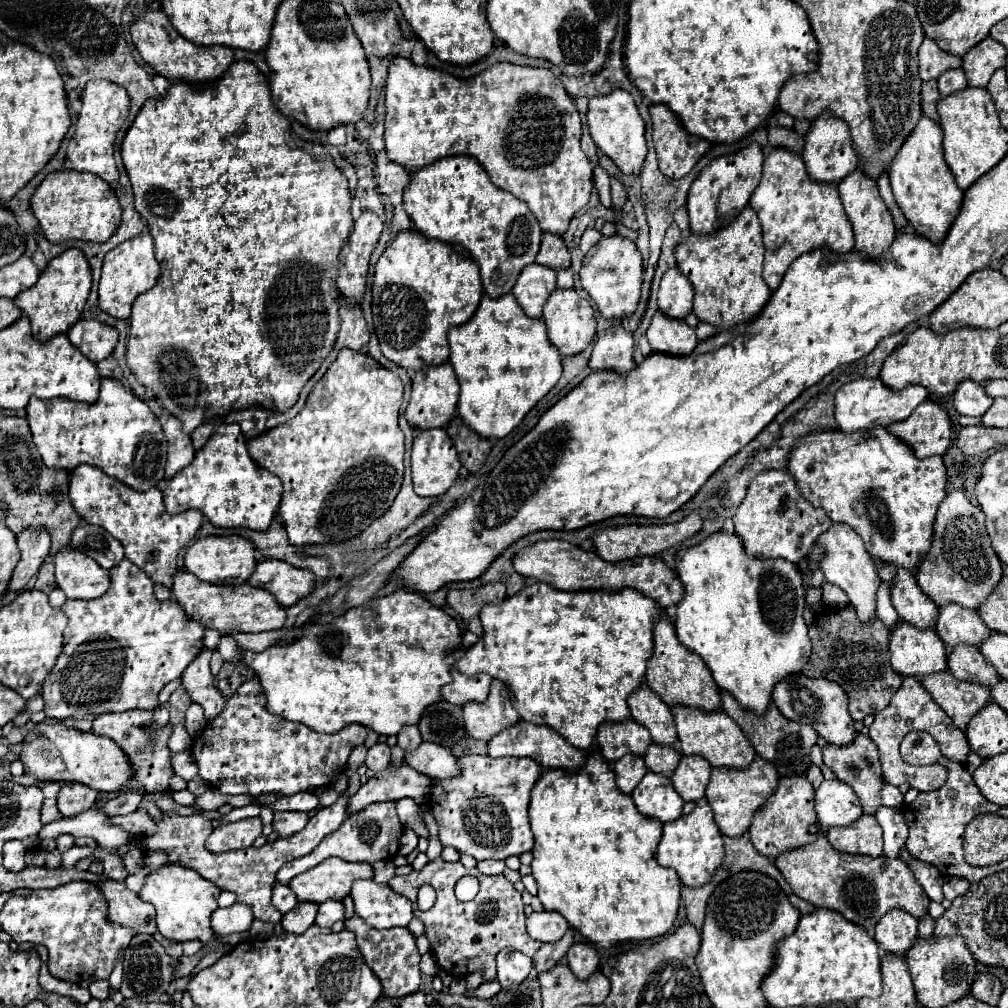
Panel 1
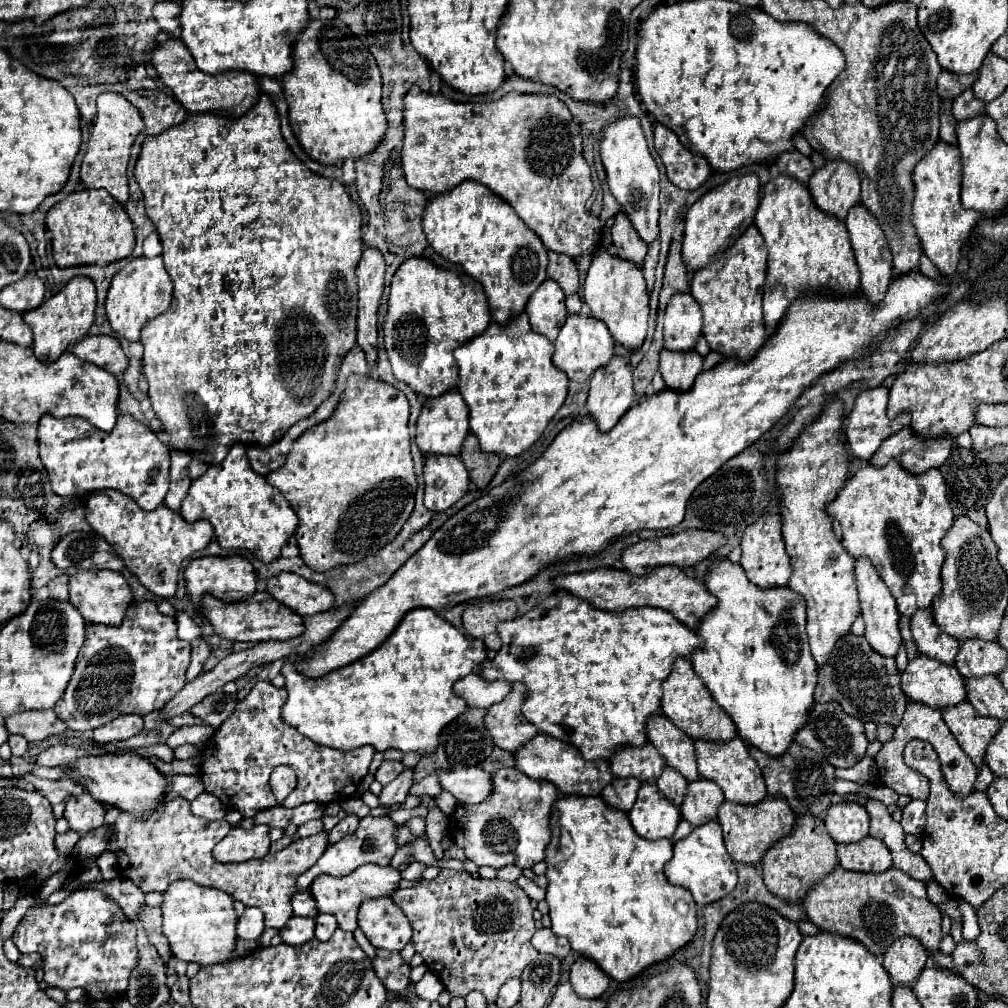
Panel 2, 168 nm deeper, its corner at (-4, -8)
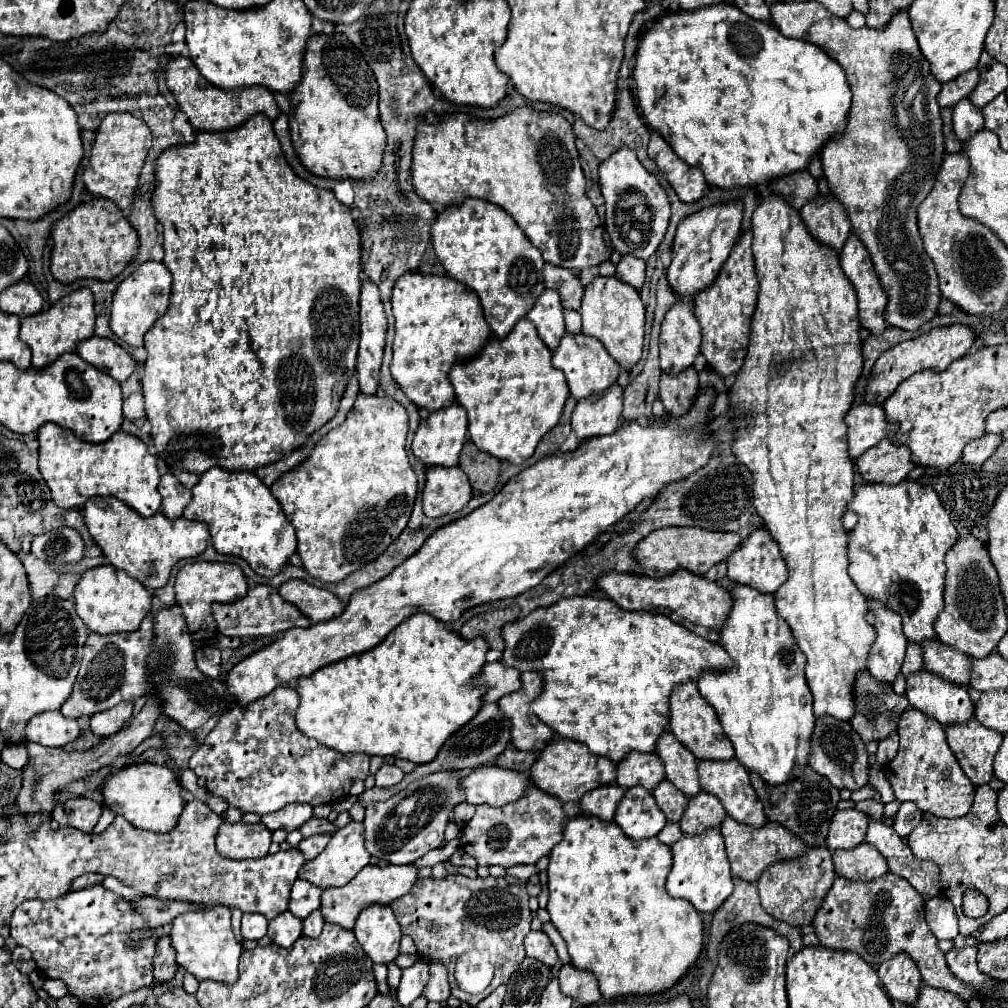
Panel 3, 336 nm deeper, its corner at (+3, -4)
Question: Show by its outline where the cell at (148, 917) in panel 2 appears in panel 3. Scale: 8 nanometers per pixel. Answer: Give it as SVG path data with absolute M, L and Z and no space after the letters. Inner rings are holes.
M163 934L163 936L157 940L157 952L155 952L155 960L153 960L155 982L173 980L175 970L177 970L177 962L175 962L173 944L171 944L171 938Z

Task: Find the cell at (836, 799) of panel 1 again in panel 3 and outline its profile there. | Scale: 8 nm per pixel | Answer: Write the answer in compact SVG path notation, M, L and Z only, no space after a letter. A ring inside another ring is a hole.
M857 808L849 810L837 810L831 818L829 832L827 832L827 848L855 848L865 840L865 830L869 824L869 816L859 812Z

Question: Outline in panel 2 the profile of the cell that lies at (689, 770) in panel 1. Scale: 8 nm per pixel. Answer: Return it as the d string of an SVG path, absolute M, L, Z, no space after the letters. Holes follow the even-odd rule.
M696 780L688 784L686 798L680 806L682 818L692 824L692 828L716 820L718 808L724 802L722 790L712 780Z

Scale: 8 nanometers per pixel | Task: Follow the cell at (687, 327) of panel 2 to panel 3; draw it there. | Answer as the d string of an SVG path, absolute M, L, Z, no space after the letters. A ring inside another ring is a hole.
M677 302L663 318L659 334L659 356L663 372L681 372L699 354L701 328L691 304Z

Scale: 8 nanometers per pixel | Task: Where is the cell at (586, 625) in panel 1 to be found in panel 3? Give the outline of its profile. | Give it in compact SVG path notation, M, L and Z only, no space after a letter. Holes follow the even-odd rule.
M585 594L585 596L573 596L573 598L561 598L551 606L545 608L537 608L533 610L529 616L509 622L501 628L501 636L505 640L505 650L503 650L503 658L501 662L509 668L515 668L519 672L523 670L533 670L543 674L543 690L541 694L531 702L531 710L535 716L541 718L541 722L545 722L555 734L559 734L561 738L569 738L575 742L581 742L589 748L589 752L593 754L601 754L607 756L613 762L619 762L627 752L631 750L639 750L639 752L653 752L655 750L655 742L661 736L661 732L667 730L669 726L669 694L671 690L685 682L685 680L697 680L697 676L701 674L701 670L709 668L709 670L727 670L731 668L731 660L729 654L719 646L713 644L709 640L699 638L697 634L685 630L681 624L675 624L673 620L669 620L665 614L653 614L653 612L627 612L621 610L619 606L615 606L609 598L603 596L595 596L595 594Z

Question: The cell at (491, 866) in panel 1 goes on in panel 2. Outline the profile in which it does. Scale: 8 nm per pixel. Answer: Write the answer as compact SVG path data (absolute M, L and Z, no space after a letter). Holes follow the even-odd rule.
M512 864L512 866L504 866L498 870L498 878L500 880L518 880L518 876L522 876L522 868Z

